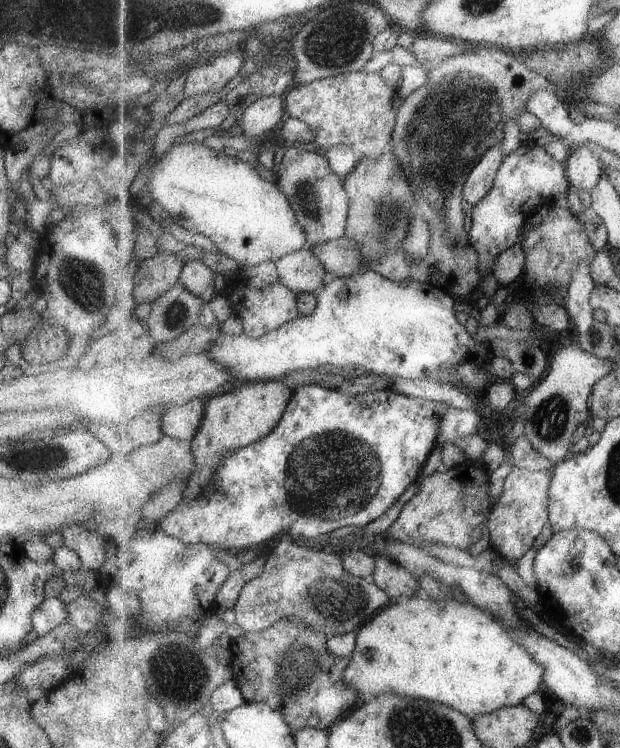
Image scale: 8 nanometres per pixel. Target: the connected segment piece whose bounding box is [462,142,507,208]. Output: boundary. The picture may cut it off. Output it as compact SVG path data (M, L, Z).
M502 142L489 149L487 154L475 165L467 177L462 199L472 208L476 207L485 198L494 185L498 170L502 167L507 155L503 152Z

